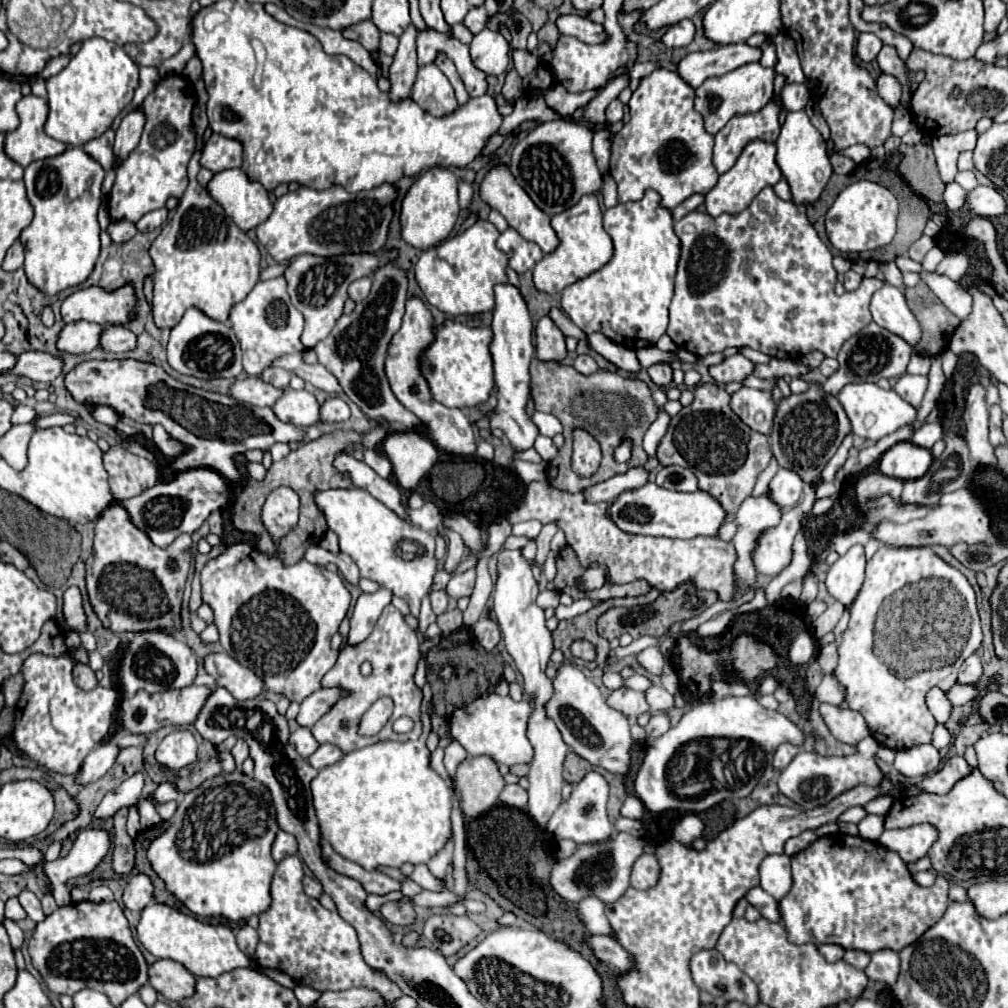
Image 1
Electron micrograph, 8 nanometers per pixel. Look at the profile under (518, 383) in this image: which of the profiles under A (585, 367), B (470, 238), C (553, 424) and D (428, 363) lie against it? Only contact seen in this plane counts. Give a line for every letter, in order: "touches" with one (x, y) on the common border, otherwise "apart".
A: apart
B: touches (494, 295)
C: touches (535, 424)
D: touches (491, 357)

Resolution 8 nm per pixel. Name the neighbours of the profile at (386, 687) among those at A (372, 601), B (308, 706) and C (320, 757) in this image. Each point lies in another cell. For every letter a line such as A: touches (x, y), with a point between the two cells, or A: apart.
A: touches (372, 627)
B: touches (331, 706)
C: touches (333, 744)

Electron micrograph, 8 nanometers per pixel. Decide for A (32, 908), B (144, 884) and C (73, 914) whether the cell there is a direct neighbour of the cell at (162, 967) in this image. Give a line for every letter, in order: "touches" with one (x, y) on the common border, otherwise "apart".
A: apart
B: apart
C: touches (148, 973)

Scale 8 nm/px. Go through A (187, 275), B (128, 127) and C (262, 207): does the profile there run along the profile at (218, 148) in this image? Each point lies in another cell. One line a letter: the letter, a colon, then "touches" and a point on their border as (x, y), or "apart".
A: touches (199, 157)
B: apart
C: touches (226, 169)

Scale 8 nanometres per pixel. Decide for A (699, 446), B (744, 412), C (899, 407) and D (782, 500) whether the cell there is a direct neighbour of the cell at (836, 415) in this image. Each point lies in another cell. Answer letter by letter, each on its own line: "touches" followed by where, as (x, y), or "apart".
A: touches (770, 446)
B: touches (772, 419)
C: touches (845, 413)
D: touches (794, 472)

